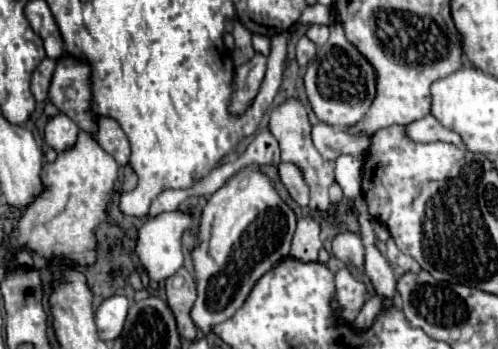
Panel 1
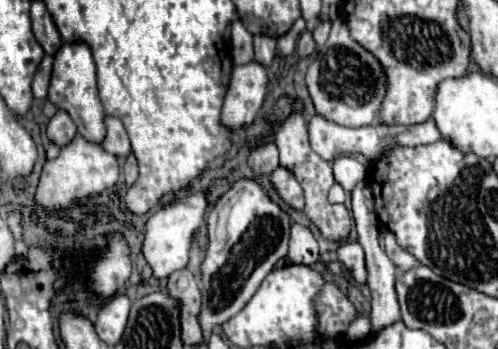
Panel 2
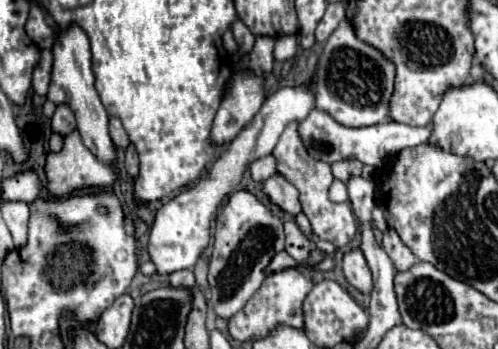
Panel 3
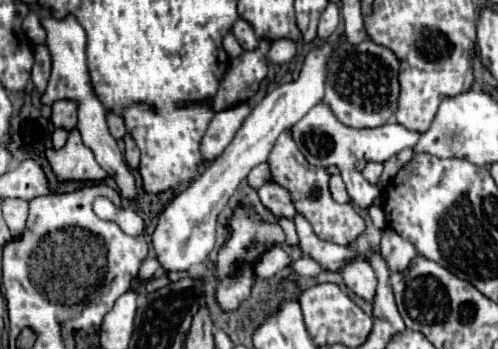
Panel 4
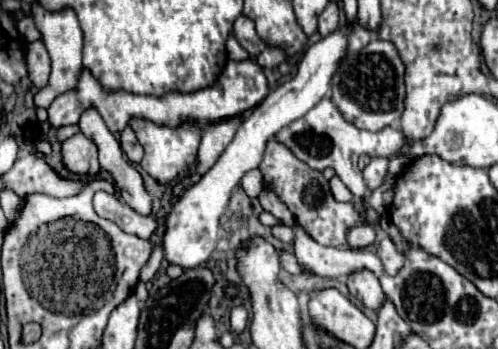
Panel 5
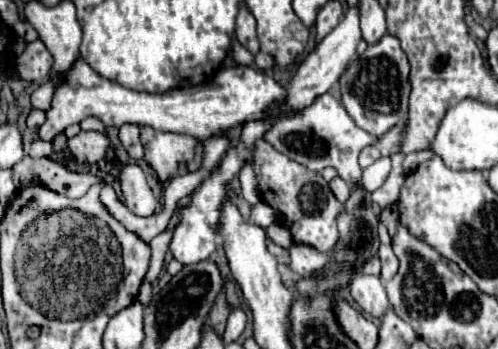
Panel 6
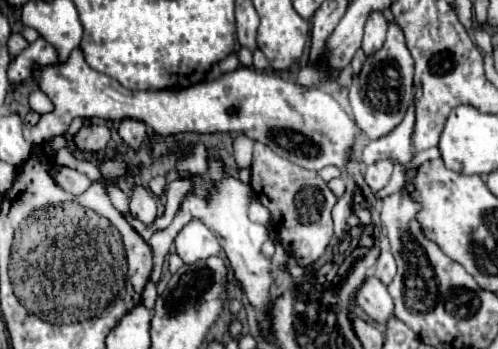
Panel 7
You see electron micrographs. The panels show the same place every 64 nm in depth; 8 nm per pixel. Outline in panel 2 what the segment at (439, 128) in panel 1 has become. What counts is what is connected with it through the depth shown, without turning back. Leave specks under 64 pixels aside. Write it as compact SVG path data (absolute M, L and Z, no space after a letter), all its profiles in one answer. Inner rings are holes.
M314 116L308 122L308 134L310 134L310 146L316 154L320 154L324 160L336 160L338 156L352 156L358 158L364 164L372 164L380 158L382 146L384 144L404 144L404 146L418 146L418 144L432 144L438 140L446 140L450 142L450 138L446 138L436 122L432 118L428 118L426 122L420 124L412 124L412 126L382 126L382 124L372 124L372 126L362 126L362 128L344 128L340 124L334 124L330 120L324 120L322 116Z

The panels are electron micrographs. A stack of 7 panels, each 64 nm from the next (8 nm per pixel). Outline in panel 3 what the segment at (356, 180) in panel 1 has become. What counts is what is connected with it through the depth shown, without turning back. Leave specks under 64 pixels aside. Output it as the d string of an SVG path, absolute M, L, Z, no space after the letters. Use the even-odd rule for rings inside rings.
M338 160L332 164L332 174L334 178L348 182L350 178L362 174L362 164L358 160Z

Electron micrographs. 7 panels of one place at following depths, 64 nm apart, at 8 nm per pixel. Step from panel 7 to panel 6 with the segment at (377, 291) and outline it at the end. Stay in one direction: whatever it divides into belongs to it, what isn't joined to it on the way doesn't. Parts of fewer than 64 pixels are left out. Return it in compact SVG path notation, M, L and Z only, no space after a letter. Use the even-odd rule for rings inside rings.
M358 274L352 278L348 288L350 288L352 298L362 306L362 310L366 310L372 316L380 318L390 308L388 298L386 298L386 290L384 290L382 280L378 276Z

